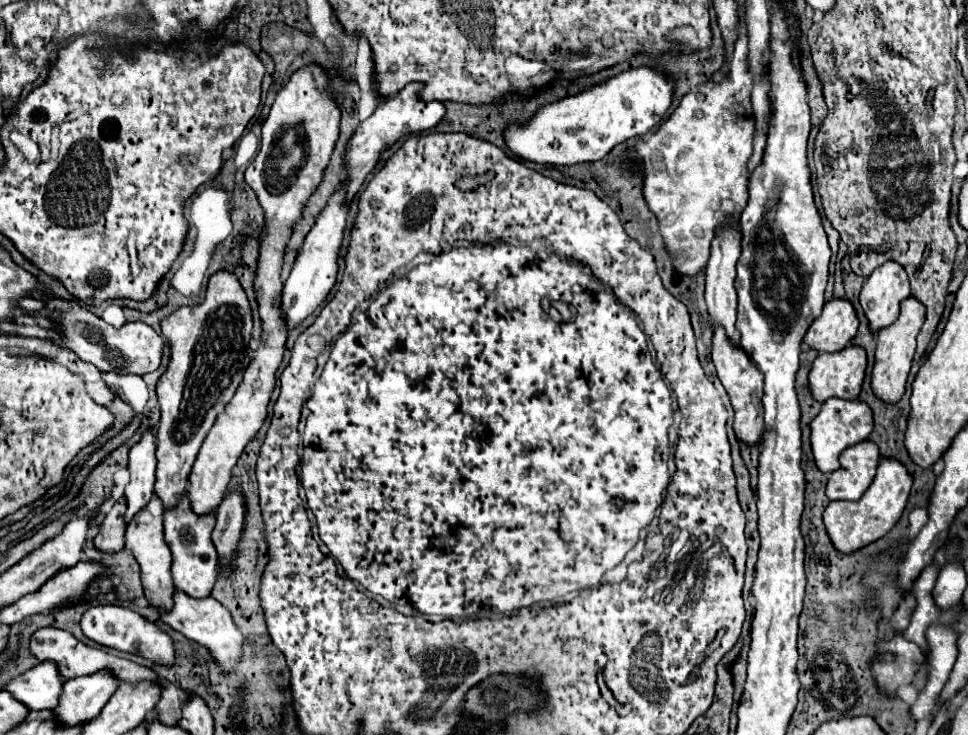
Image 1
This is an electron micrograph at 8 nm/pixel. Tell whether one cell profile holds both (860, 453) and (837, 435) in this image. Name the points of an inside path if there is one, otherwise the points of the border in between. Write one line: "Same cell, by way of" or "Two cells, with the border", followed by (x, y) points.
Two cells, with the border (828, 475), (840, 468), (840, 455), (849, 446), (854, 446), (868, 439)

